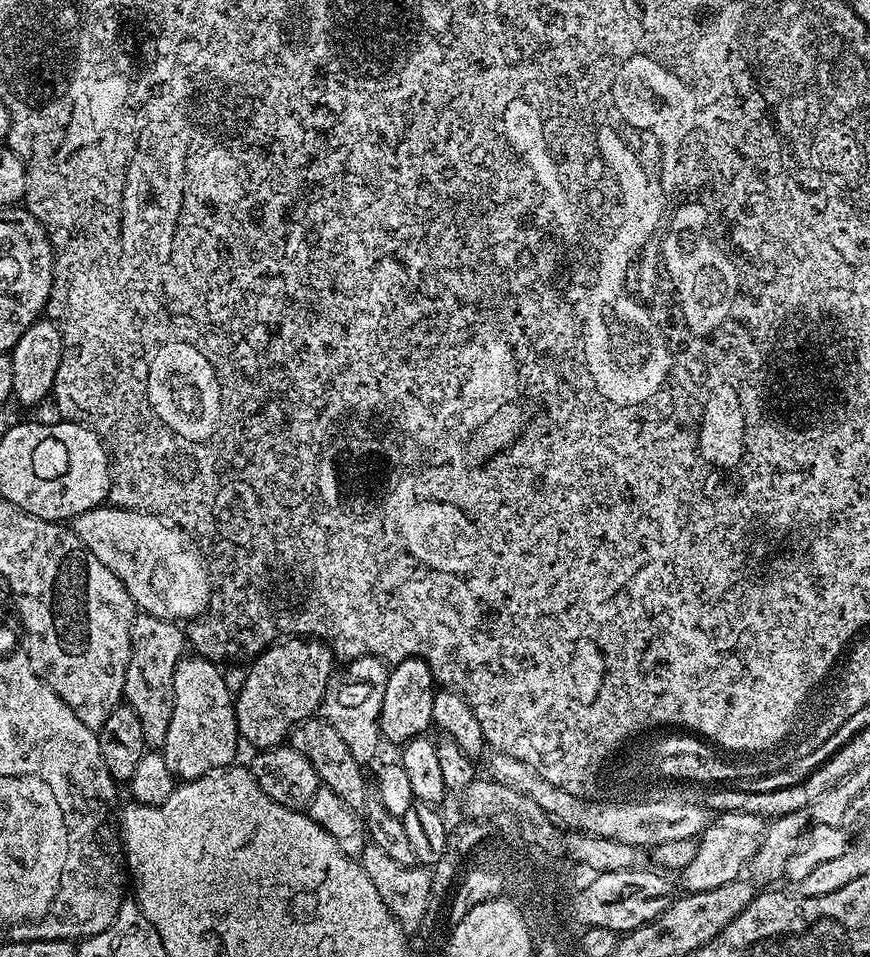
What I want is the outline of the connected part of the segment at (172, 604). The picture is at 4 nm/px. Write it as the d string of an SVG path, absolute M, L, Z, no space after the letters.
M101 506L86 510L86 514L76 516L70 522L72 533L77 536L94 558L106 566L126 586L130 598L143 615L157 616L163 620L191 622L203 614L208 608L208 602L214 591L214 581L210 575L210 564L200 553L189 533L183 528L169 522L165 517L155 516L153 512L135 512L131 508Z

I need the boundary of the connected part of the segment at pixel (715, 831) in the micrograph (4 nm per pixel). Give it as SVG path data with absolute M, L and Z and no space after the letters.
M721 812L698 837L697 854L679 873L685 893L714 890L714 886L726 886L726 882L741 879L740 872L749 867L758 850L766 827L765 817L745 812Z

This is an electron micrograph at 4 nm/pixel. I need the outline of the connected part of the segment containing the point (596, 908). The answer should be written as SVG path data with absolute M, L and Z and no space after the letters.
M637 866L628 871L599 873L596 881L575 894L570 904L573 914L584 926L605 927L617 934L632 932L638 926L658 918L672 905L674 893L667 875L651 871L647 872L644 866Z

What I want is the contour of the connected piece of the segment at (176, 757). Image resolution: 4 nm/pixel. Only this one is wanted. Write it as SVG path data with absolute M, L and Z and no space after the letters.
M185 655L174 670L174 714L170 718L170 731L162 749L166 766L170 766L177 781L197 780L210 770L227 768L237 759L236 744L241 743L240 731L236 725L236 702L234 693L227 689L224 673L219 663L207 660L205 656Z

